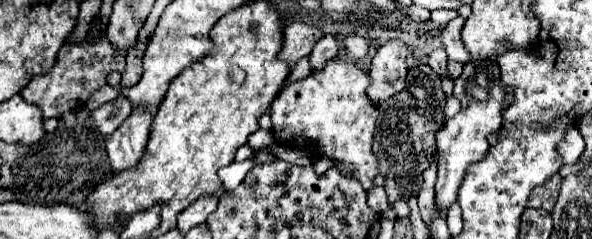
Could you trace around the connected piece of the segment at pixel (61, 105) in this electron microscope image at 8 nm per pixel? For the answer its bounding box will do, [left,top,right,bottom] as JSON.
[20,18,126,118]

